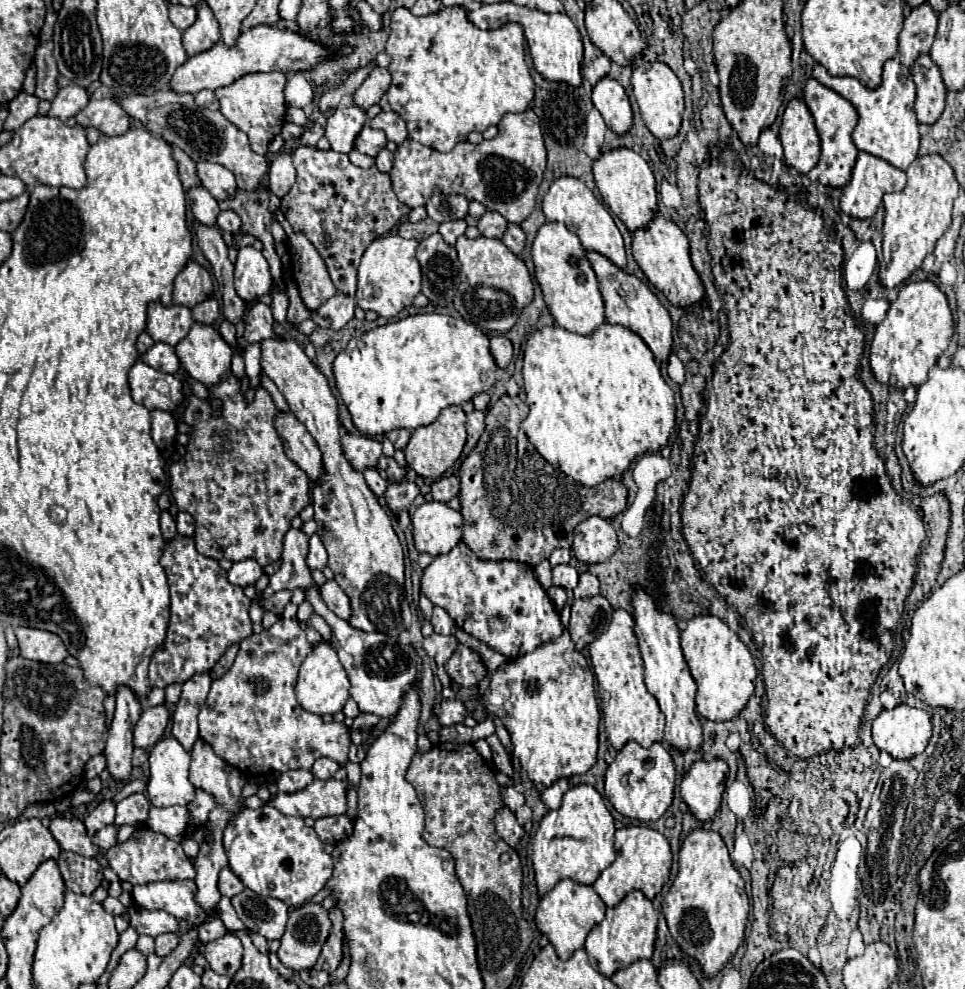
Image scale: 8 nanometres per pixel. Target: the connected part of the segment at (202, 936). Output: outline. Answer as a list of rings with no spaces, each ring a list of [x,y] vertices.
[[[218,915],[208,917],[208,919],[198,927],[198,939],[200,939],[200,943],[208,943],[208,941],[212,941],[212,939],[218,939],[218,937],[226,935],[226,933],[228,933],[228,929],[224,927],[224,923],[222,923],[222,919],[220,919]]]

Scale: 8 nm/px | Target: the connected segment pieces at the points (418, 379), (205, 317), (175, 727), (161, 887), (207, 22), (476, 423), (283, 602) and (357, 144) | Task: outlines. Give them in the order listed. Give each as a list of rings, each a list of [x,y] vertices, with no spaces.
[[[440,313],[410,315],[352,337],[348,347],[340,351],[334,361],[334,379],[340,397],[350,411],[356,429],[368,437],[386,435],[394,429],[414,431],[422,425],[434,423],[442,409],[462,405],[480,391],[490,391],[496,383],[496,371],[498,367],[490,353],[488,337],[464,319],[454,319]]]
[[[210,297],[204,303],[198,303],[192,309],[192,317],[198,323],[214,323],[214,319],[218,317],[218,301],[214,297]]]
[[[194,675],[190,681],[184,683],[180,701],[176,705],[176,711],[172,715],[172,735],[178,739],[178,743],[192,751],[196,739],[198,739],[198,711],[200,703],[204,703],[208,691],[210,691],[210,675]]]
[[[156,881],[146,885],[134,885],[132,897],[134,903],[144,909],[164,909],[172,913],[176,919],[186,923],[198,923],[206,915],[194,903],[194,881]]]
[[[200,1],[196,23],[192,27],[188,27],[184,31],[184,35],[182,35],[184,49],[186,49],[188,57],[194,57],[194,55],[198,55],[202,51],[208,51],[218,41],[220,41],[218,23],[216,23],[212,11],[208,9],[208,5],[204,1]]]
[[[474,409],[472,413],[468,413],[468,423],[466,423],[466,429],[468,429],[468,441],[466,441],[466,447],[464,447],[464,453],[470,453],[472,447],[478,443],[480,435],[484,433],[484,411],[478,411]]]
[[[278,591],[278,593],[274,593],[270,599],[264,599],[262,595],[258,595],[258,603],[260,603],[260,607],[266,611],[266,609],[270,609],[272,613],[276,613],[278,617],[282,615],[282,609],[290,603],[290,599],[292,599],[292,593],[290,591]]]
[[[368,125],[358,133],[358,139],[354,139],[354,149],[370,157],[376,157],[376,153],[384,147],[386,147],[386,135]]]

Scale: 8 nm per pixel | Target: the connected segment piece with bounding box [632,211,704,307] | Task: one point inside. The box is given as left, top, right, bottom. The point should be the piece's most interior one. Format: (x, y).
(661, 249)

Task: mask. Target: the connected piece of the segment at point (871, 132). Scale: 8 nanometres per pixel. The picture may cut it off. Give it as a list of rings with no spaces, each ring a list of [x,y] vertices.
[[[896,57],[888,59],[884,63],[882,83],[876,89],[862,87],[862,83],[854,77],[832,77],[820,63],[814,65],[812,77],[818,79],[822,85],[830,87],[832,91],[840,93],[844,99],[848,99],[856,107],[860,119],[852,133],[852,139],[860,151],[876,155],[902,171],[908,169],[908,165],[918,157],[920,133],[918,133],[918,119],[914,113],[916,85],[914,85],[912,73],[906,65],[902,65]]]

